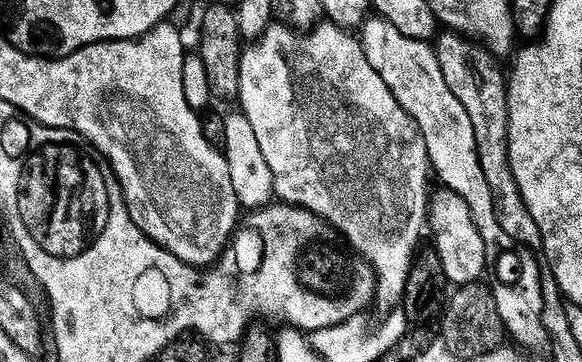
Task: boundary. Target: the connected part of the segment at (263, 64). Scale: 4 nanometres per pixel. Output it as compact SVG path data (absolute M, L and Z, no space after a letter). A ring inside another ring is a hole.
M278 20L272 21L264 28L264 32L256 41L252 41L239 55L241 64L241 80L239 81L239 97L237 106L248 118L254 135L257 136L257 143L261 146L261 156L265 156L265 164L269 164L271 173L271 189L274 197L280 203L288 206L300 206L309 212L313 212L318 218L323 218L333 229L339 231L342 241L358 257L365 259L375 271L375 296L374 305L380 306L383 312L392 307L400 305L407 273L413 261L411 249L419 242L419 237L425 234L425 227L428 225L427 207L429 205L429 185L427 186L427 174L429 176L429 163L427 149L422 144L416 145L415 154L407 145L411 138L407 135L407 129L412 129L411 117L397 104L393 92L377 76L377 71L369 60L365 60L363 45L359 43L358 37L350 29L338 26L330 20L320 20L306 32L300 32Z

